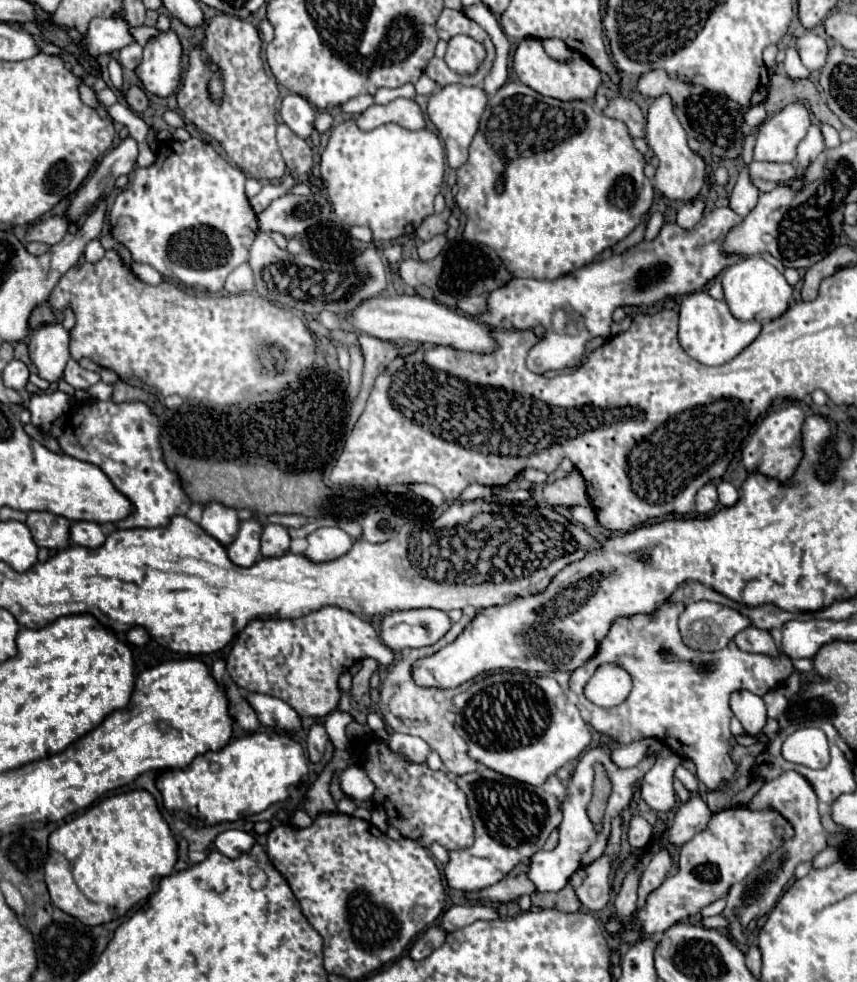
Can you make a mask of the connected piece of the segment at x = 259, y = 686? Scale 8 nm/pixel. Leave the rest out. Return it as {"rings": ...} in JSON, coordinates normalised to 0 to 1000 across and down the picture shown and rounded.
{"rings":[[[380,617],[371,623],[364,623],[359,627],[345,629],[345,631],[294,631],[275,650],[268,668],[266,668],[266,686],[268,690],[285,703],[289,705],[303,705],[313,709],[322,709],[338,717],[352,731],[366,731],[373,733],[380,727],[385,727],[390,721],[394,721],[394,713],[399,705],[394,703],[394,688],[411,680],[415,674],[422,670],[439,670],[446,680],[455,678],[460,674],[457,662],[453,662],[436,640],[413,627],[406,621],[392,619],[392,617]]]}

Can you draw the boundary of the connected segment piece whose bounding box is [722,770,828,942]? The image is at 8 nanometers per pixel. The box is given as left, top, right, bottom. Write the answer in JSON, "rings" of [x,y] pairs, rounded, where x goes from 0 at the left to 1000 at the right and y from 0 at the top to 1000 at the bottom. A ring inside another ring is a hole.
{"rings":[[[917,784],[912,786],[912,790],[896,794],[884,809],[877,813],[875,823],[887,825],[887,823],[903,823],[908,825],[929,845],[929,851],[924,855],[917,855],[912,859],[912,866],[905,866],[903,870],[898,870],[873,894],[870,898],[861,898],[854,902],[854,914],[847,914],[847,927],[842,929],[842,933],[847,933],[852,937],[852,949],[861,959],[870,957],[870,951],[863,949],[863,941],[866,945],[870,945],[880,935],[896,931],[905,919],[910,916],[910,912],[915,910],[917,902],[924,896],[926,884],[936,878],[945,878],[950,876],[950,872],[954,872],[961,864],[964,864],[964,845],[957,837],[957,829],[954,829],[954,813],[952,807],[947,802],[947,798],[926,784]]]}

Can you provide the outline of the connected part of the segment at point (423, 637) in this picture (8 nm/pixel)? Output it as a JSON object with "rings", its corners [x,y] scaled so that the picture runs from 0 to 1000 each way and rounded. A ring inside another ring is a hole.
{"rings":[[[506,619],[450,625],[443,635],[446,654],[457,662],[490,660],[511,654],[527,633],[520,623]]]}

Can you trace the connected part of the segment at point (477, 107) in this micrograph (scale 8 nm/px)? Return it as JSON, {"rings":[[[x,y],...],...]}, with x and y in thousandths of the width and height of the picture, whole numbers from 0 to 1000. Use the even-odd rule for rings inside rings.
{"rings":[[[525,86],[520,90],[513,90],[499,102],[499,112],[497,112],[499,120],[511,130],[511,134],[513,134],[513,138],[518,143],[518,149],[520,149],[523,167],[530,173],[537,171],[546,161],[546,151],[548,151],[551,141],[555,138],[558,124],[560,124],[560,118],[565,114],[567,102],[569,100],[567,100],[562,90],[558,90],[558,88],[546,90],[546,88],[537,88],[537,86]]]}

